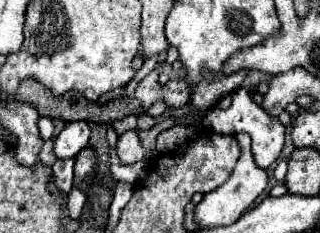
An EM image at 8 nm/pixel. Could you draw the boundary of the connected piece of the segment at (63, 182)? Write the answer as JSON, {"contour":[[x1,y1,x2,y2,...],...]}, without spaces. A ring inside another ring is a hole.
{"contour":[[75,157,73,159,57,159,53,163,53,173,55,173,59,189,69,193,73,187,73,177,75,177]]}

